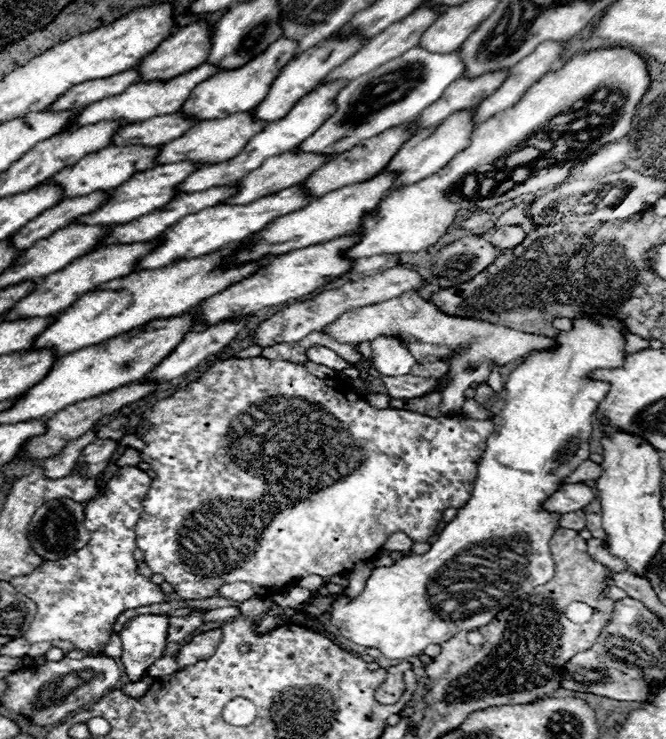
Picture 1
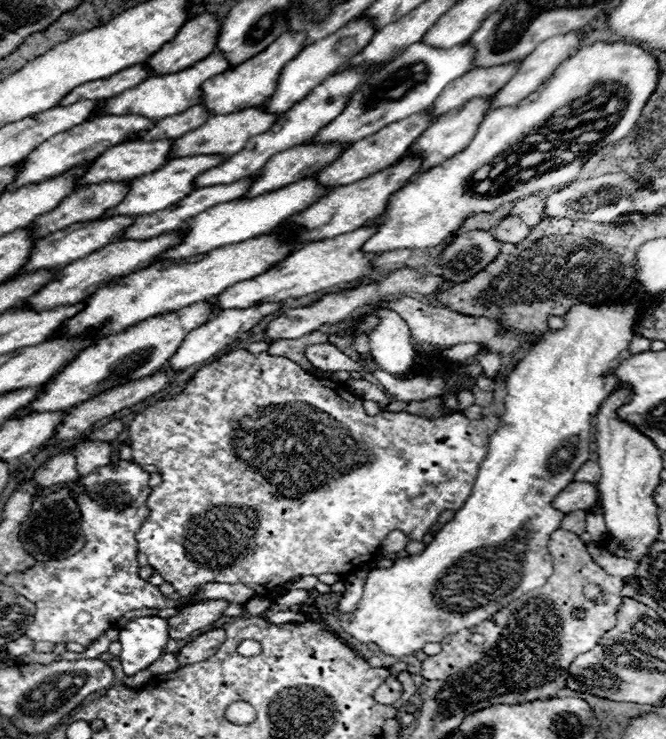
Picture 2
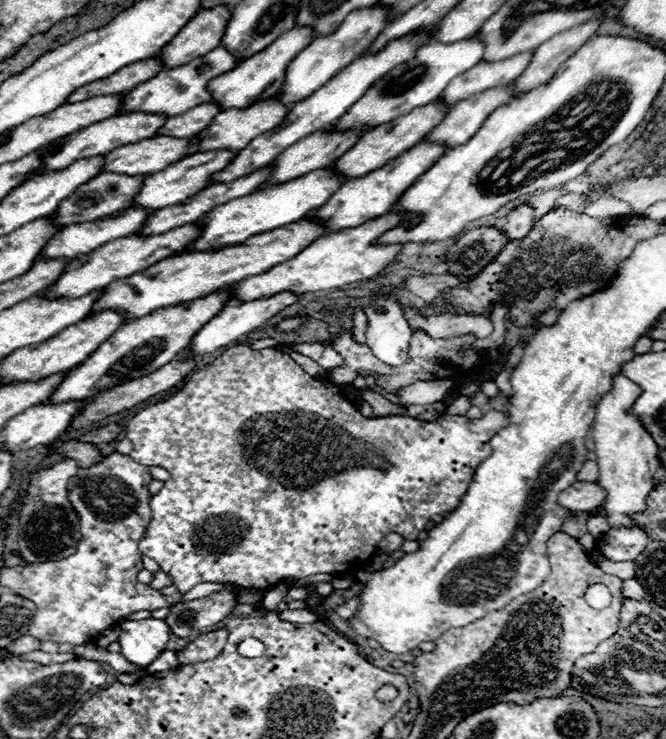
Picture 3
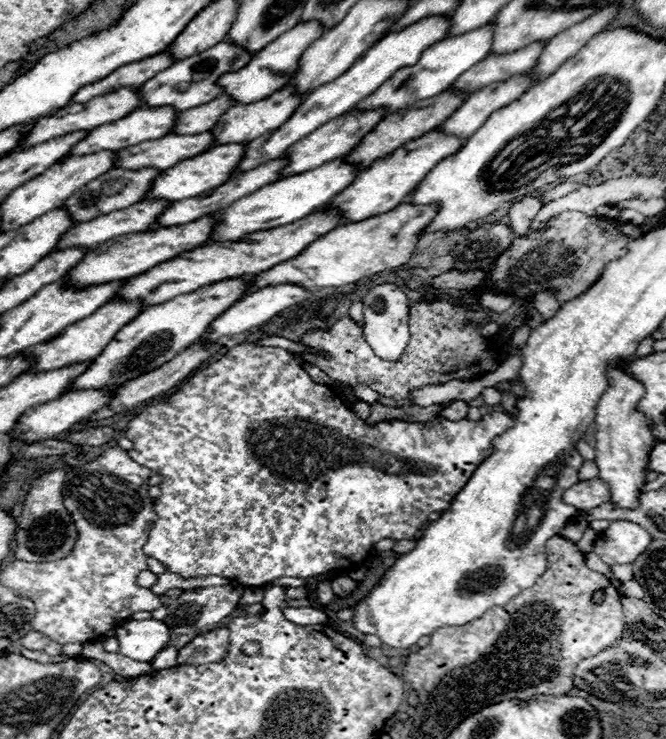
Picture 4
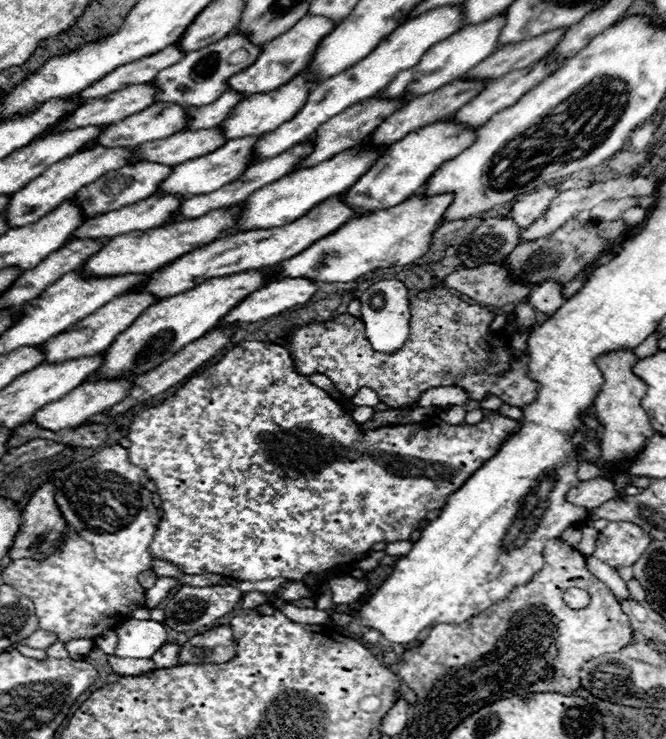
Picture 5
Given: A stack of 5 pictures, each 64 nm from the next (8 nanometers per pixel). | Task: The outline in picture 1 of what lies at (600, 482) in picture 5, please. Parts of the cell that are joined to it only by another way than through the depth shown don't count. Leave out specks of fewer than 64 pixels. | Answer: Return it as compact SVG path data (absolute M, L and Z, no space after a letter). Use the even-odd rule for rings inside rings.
M564 484L560 486L548 500L544 500L542 510L566 514L574 510L582 510L594 500L594 492L584 484Z

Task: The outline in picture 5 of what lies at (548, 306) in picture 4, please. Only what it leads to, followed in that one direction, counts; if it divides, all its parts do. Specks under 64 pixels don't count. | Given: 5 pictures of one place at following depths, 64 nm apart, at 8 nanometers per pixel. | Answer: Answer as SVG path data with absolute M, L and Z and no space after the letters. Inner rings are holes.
M546 282L544 286L536 286L530 290L528 302L544 314L554 314L566 300L562 298L560 286L556 282Z

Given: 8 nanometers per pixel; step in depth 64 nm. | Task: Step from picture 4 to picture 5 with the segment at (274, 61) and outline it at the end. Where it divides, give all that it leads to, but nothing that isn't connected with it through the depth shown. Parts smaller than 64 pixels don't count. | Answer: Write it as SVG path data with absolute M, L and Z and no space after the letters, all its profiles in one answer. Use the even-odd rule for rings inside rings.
M302 18L302 22L298 22L286 34L278 36L274 42L268 42L260 50L254 64L250 64L246 70L230 76L228 78L230 90L242 94L244 98L250 98L254 94L266 94L266 92L276 90L278 86L284 86L286 82L290 82L296 74L300 74L308 66L318 42L324 36L328 36L334 30L334 26L336 26L336 22L326 22L326 18Z

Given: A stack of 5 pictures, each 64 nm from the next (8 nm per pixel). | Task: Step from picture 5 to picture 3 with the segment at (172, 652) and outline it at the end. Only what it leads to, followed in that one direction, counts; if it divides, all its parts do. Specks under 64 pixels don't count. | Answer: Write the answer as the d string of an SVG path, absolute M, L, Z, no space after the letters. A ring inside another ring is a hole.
M164 650L164 652L156 658L156 662L150 664L146 670L148 670L150 674L154 674L154 672L172 670L172 668L176 668L176 666L180 666L178 660L176 660L176 652L174 652L174 650Z

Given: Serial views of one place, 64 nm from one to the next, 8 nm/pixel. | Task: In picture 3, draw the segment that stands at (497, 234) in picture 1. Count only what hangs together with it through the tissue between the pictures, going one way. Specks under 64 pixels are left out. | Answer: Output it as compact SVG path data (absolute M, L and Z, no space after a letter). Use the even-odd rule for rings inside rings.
M518 206L506 216L502 232L508 236L508 240L522 240L522 238L528 236L532 226L534 226L534 222L532 222L532 208Z

